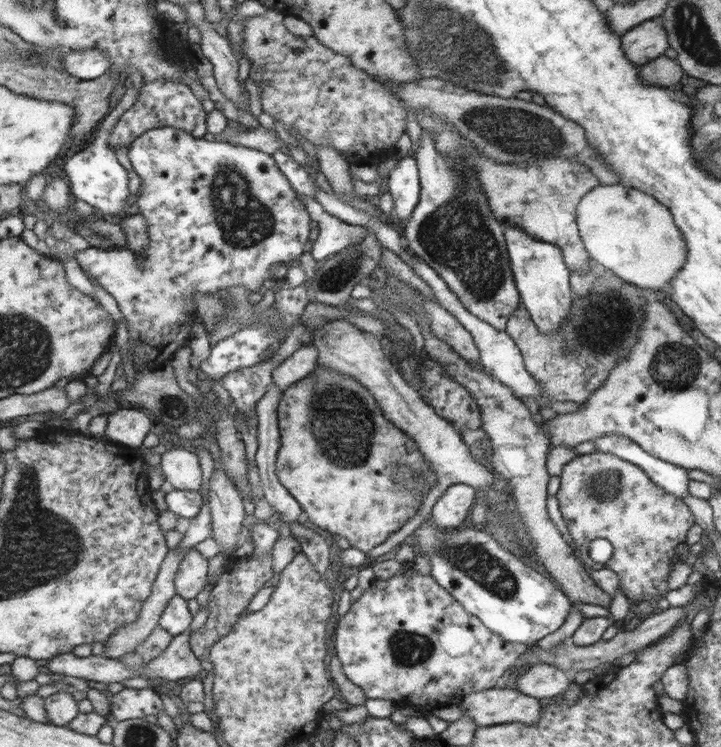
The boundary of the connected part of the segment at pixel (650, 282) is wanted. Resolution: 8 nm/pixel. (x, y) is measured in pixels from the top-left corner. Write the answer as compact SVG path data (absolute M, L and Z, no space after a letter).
M599 184L576 204L576 221L589 257L625 284L643 290L666 290L688 262L688 242L677 229L672 213L640 190Z

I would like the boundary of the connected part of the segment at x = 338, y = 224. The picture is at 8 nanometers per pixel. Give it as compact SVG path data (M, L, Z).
M301 196L305 208L313 222L317 223L317 238L309 250L313 261L321 262L337 252L357 244L363 239L363 234L369 231L362 226L347 225L335 218L335 215L325 212L321 205L313 198Z

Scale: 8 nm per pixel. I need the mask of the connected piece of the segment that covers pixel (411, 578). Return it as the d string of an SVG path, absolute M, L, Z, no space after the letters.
M403 564L388 580L375 579L347 612L340 617L334 630L335 656L340 660L344 675L358 686L367 699L401 701L409 706L435 706L455 702L464 694L491 688L497 678L513 666L528 645L510 643L491 632L484 623L457 601L429 575L415 573Z

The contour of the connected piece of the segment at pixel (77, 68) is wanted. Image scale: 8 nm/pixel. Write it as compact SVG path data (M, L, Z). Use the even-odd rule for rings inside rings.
M98 48L64 53L59 59L68 73L81 80L93 80L110 73L110 60Z

